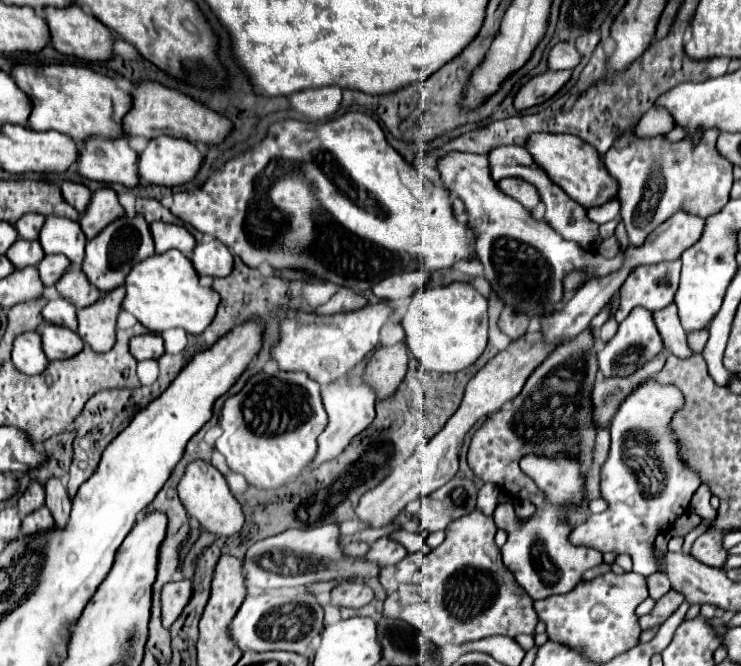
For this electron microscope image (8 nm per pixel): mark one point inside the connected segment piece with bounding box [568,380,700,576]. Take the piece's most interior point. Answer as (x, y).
(646, 486)

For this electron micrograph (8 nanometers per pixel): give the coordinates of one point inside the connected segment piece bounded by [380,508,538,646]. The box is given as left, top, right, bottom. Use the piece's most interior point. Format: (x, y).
(460, 591)

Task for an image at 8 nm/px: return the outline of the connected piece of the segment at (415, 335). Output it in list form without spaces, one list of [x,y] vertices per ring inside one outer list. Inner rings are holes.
[[[468,282],[422,288],[402,316],[406,344],[426,370],[460,372],[474,364],[488,342],[488,300]]]

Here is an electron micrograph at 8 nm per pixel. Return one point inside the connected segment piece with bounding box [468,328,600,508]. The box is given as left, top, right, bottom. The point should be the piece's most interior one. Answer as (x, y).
(552, 416)

